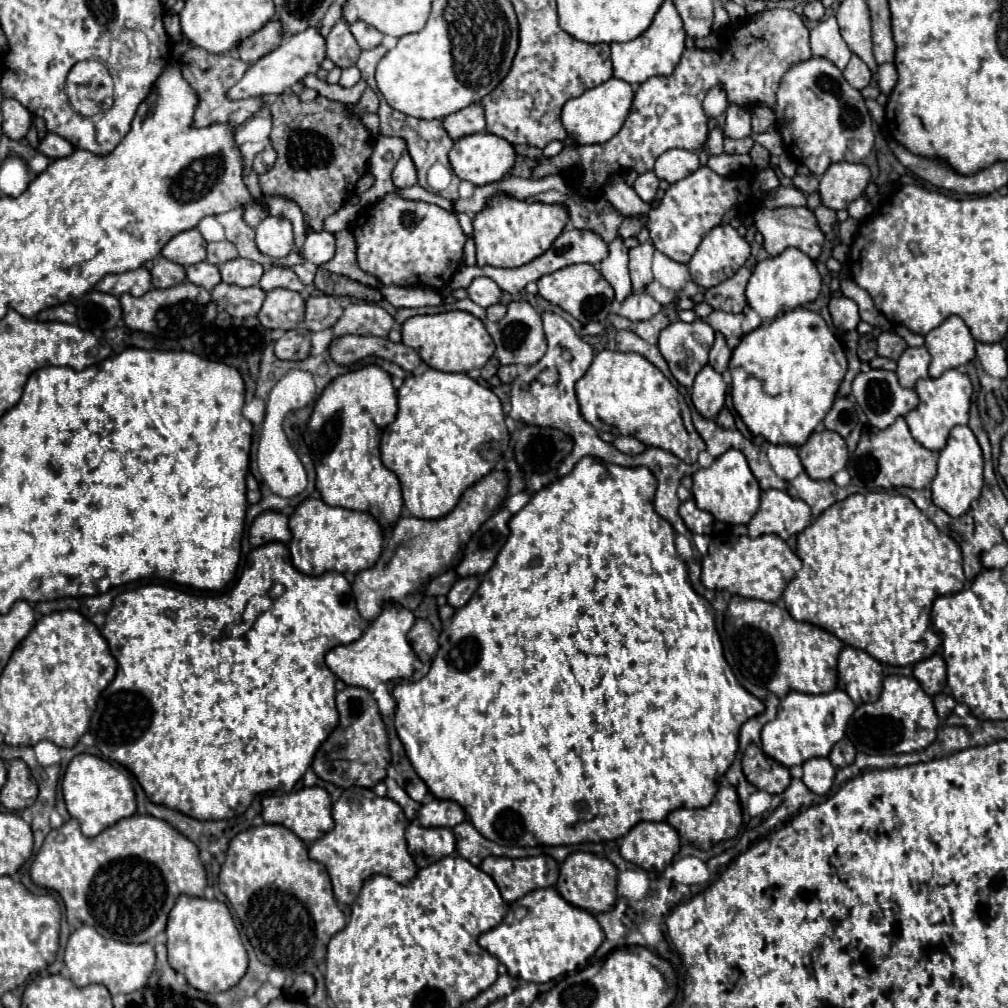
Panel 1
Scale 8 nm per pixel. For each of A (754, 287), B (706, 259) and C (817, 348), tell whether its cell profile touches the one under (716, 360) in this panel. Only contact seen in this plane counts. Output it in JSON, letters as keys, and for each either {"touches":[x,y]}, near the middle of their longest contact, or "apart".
{"A":"apart","B":"apart","C":{"touches":[729,359]}}

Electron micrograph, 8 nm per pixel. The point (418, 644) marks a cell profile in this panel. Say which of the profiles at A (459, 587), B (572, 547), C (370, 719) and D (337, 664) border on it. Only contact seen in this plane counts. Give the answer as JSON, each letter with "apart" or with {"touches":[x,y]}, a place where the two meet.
{"A":"apart","B":{"touches":[438,647]},"C":"apart","D":{"touches":[409,642]}}

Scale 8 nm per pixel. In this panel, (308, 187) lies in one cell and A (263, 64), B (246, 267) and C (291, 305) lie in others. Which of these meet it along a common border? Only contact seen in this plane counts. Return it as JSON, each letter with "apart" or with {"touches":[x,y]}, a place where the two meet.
{"A":{"touches":[283,92]},"B":"apart","C":"apart"}

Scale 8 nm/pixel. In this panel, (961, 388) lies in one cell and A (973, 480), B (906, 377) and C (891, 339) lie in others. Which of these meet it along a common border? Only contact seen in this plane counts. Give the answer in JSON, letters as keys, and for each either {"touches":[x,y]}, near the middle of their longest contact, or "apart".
{"A":{"touches":[948,435]},"B":{"touches":[919,379]},"C":"apart"}

